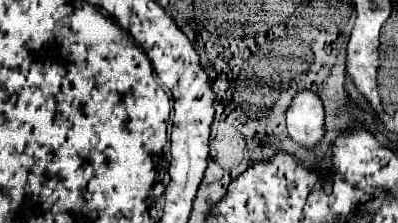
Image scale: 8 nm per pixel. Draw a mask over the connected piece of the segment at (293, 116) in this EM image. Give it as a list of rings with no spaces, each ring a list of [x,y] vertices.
[[[302,91],[294,97],[286,111],[286,125],[290,137],[302,147],[318,147],[324,139],[324,107],[318,95]]]

